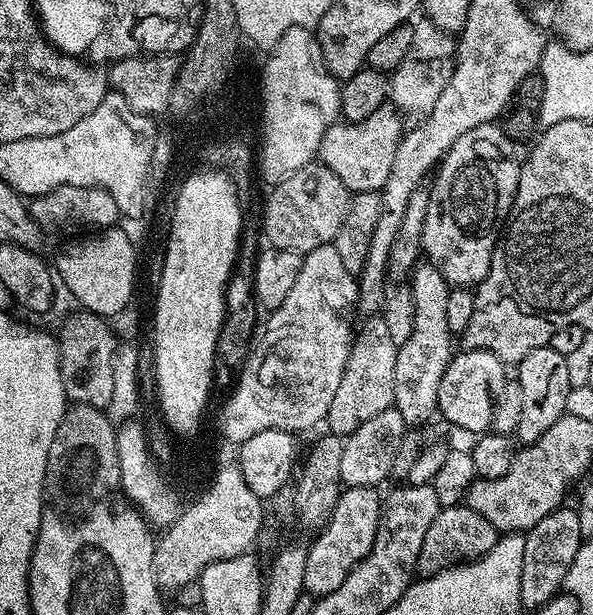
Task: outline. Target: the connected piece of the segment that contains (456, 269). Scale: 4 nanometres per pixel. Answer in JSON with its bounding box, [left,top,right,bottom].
[423,122,520,288]

